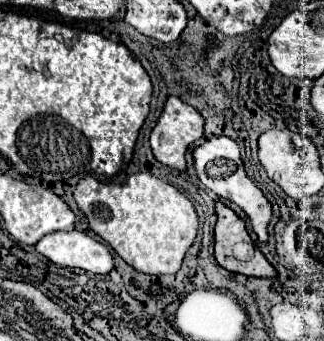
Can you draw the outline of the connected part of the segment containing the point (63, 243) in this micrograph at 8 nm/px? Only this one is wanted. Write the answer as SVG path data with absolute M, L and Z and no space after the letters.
M77 229L49 233L35 249L59 267L83 269L95 275L109 275L115 269L109 247Z

